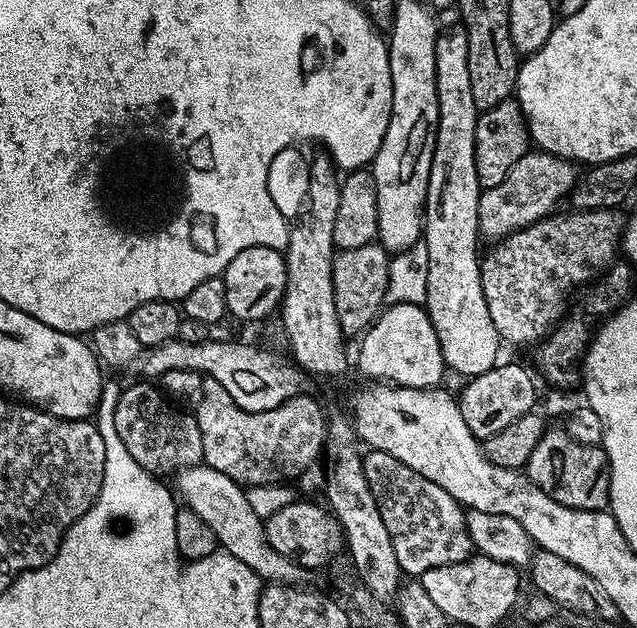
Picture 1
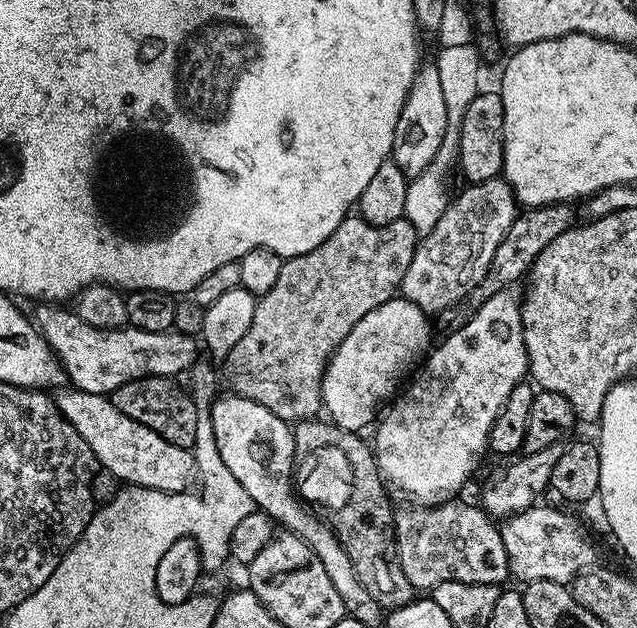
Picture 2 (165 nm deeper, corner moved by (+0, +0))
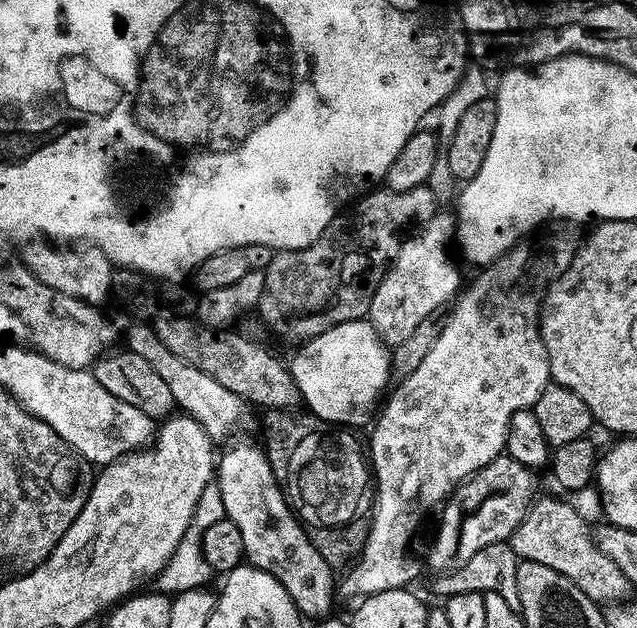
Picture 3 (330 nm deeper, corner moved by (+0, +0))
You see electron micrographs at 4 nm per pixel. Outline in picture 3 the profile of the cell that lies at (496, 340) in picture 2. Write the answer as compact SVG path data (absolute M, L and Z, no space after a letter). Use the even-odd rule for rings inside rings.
M560 232L557 236L548 236L537 244L531 244L517 247L496 263L487 265L481 271L484 273L459 293L458 299L451 305L453 308L448 321L439 325L434 342L426 358L422 358L418 370L399 381L392 397L383 401L370 428L374 499L368 535L358 554L356 566L341 582L339 579L339 595L341 592L346 598L363 598L382 590L411 585L416 574L407 570L408 562L402 552L412 531L420 524L419 512L448 500L457 485L501 455L505 451L510 418L514 418L519 408L532 408L544 387L550 383L548 355L540 333L540 307L550 285L570 266L581 241L575 240L568 232Z

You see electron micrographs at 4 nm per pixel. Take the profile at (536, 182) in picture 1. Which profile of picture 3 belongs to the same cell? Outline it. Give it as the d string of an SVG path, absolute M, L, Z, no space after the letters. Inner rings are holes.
M444 210L437 211L436 215L429 218L417 232L420 232L417 236L412 234L405 239L404 245L400 247L387 272L380 279L368 307L367 319L388 346L395 346L410 338L410 333L417 328L418 322L436 314L432 312L438 311L444 303L447 305L462 288L460 272L452 261L456 235L455 219L449 213L447 216Z

